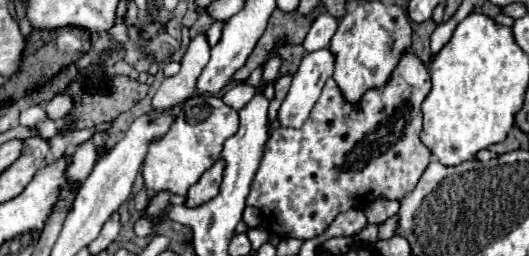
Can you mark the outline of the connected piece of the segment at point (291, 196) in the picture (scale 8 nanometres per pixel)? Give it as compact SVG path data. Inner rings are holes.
M404 54L390 80L382 88L368 90L360 102L362 110L350 106L330 78L312 108L308 120L302 128L276 128L270 132L268 144L264 148L262 162L252 180L250 194L246 198L248 206L254 206L262 212L264 226L272 228L274 234L282 238L300 238L310 240L328 230L334 218L350 208L366 208L374 200L402 200L418 184L422 172L430 162L430 152L420 140L422 132L422 102L430 92L430 74L424 64L414 54Z

